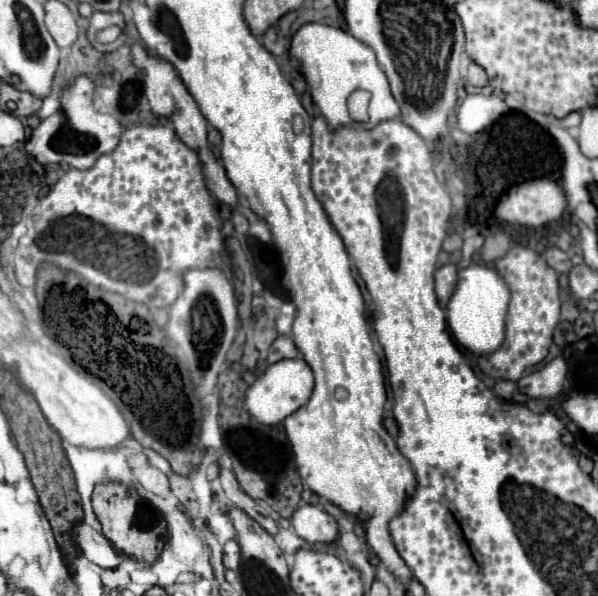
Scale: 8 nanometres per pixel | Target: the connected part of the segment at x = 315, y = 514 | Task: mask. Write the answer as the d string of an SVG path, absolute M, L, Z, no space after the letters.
M300 505L292 515L292 527L308 543L334 543L340 539L338 521L320 505Z

